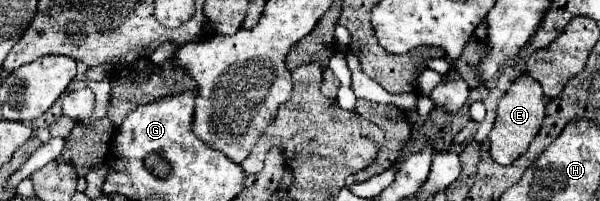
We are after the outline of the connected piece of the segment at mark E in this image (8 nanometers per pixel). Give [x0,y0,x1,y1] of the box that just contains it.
[489,74,545,166]

